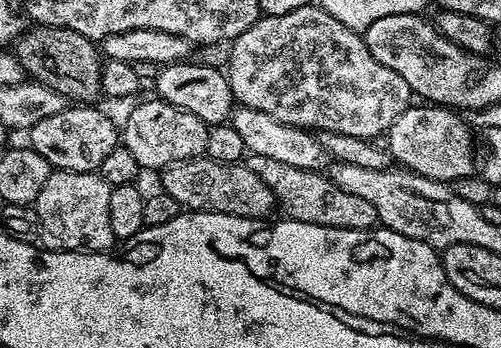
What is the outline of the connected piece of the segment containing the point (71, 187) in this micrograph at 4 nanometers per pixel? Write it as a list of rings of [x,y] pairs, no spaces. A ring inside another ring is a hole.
[[[55,170],[47,178],[35,205],[41,227],[40,243],[50,252],[109,252],[115,237],[109,220],[111,188],[97,172],[62,172]]]

